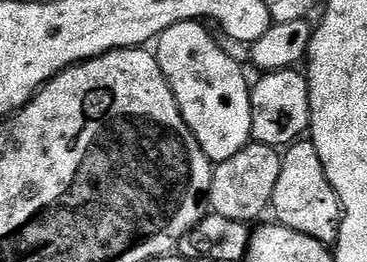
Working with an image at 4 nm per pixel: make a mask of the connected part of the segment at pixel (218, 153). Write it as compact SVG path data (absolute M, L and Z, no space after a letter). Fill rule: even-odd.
M189 19L164 29L156 40L158 64L180 105L188 129L200 141L200 149L217 165L236 157L252 141L252 109L250 108L251 80L236 61L228 57L219 40L210 36L207 24Z

